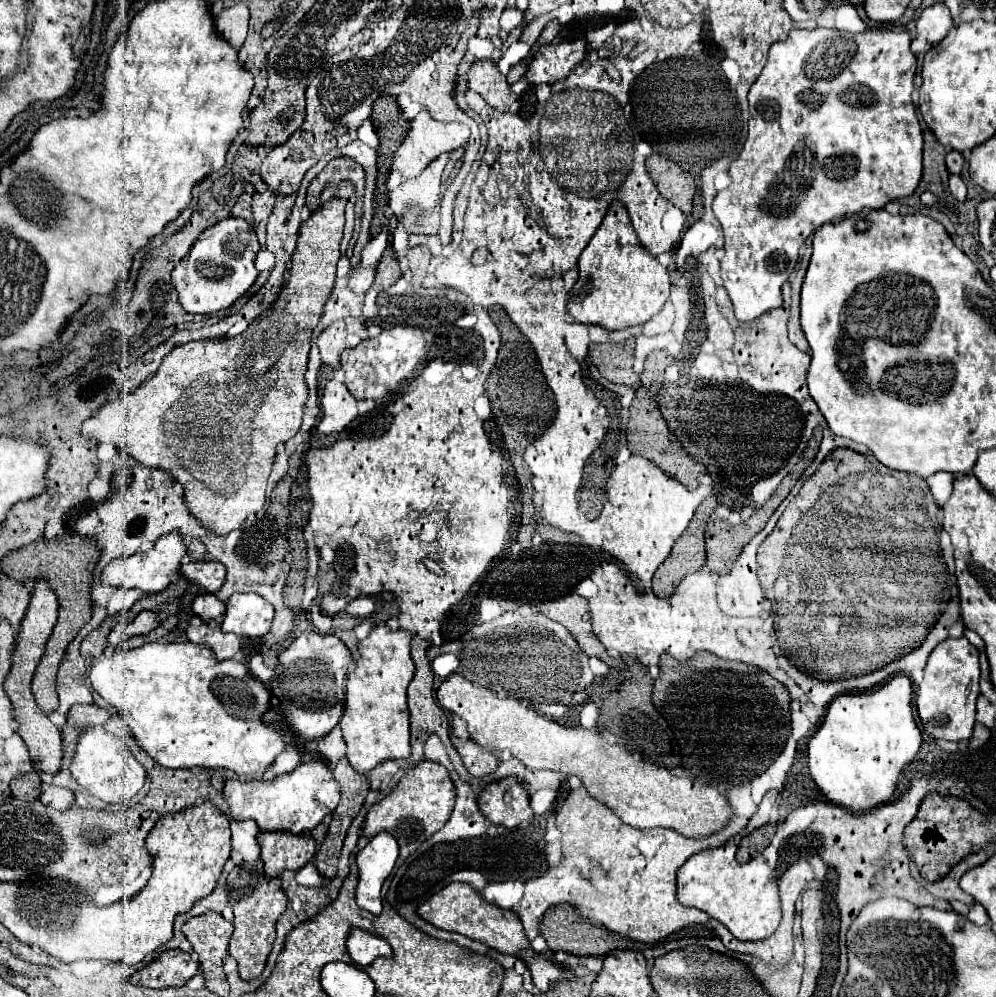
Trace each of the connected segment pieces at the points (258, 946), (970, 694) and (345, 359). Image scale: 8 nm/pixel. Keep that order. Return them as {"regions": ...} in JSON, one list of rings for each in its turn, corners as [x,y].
{"regions":[[[[261,860],[235,866],[227,876],[227,894],[235,912],[235,932],[229,942],[229,954],[237,960],[241,978],[253,980],[263,972],[267,964],[267,956],[275,942],[275,922],[285,912],[289,900],[281,888],[281,878],[265,880]]],[[[947,638],[929,656],[925,678],[917,690],[917,712],[923,730],[935,738],[953,742],[969,740],[975,724],[975,702],[979,698],[979,650],[965,638]]],[[[393,326],[383,330],[377,338],[363,340],[359,346],[341,354],[341,368],[345,370],[345,386],[357,400],[381,398],[393,392],[403,380],[411,378],[417,364],[427,356],[423,332],[413,326]]]]}

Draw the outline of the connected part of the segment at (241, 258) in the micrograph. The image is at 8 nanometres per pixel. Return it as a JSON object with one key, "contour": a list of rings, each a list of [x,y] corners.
{"contour":[[[225,218],[207,228],[191,252],[173,270],[173,284],[179,292],[179,302],[187,312],[213,314],[229,308],[239,296],[243,296],[255,282],[255,256],[259,252],[259,240],[255,230],[243,218]]]}

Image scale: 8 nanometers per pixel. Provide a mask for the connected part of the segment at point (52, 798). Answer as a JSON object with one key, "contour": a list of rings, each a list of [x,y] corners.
{"contour":[[[43,784],[43,792],[39,798],[45,806],[51,806],[55,810],[69,810],[73,806],[73,792],[67,788],[59,788],[53,784]]]}

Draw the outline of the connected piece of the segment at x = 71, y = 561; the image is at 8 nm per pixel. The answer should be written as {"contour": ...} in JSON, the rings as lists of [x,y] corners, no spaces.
{"contour":[[[63,534],[57,536],[59,542],[33,542],[29,546],[23,546],[21,550],[15,550],[7,554],[1,560],[1,570],[21,570],[21,582],[33,580],[45,580],[49,588],[55,592],[59,600],[59,618],[55,624],[53,634],[49,636],[45,656],[43,656],[43,668],[39,668],[39,684],[37,684],[37,706],[41,712],[53,712],[57,710],[57,690],[55,690],[55,676],[57,668],[63,660],[63,654],[69,646],[69,642],[77,636],[77,632],[91,620],[91,572],[99,560],[99,550],[91,538],[79,536],[79,534]]]}

